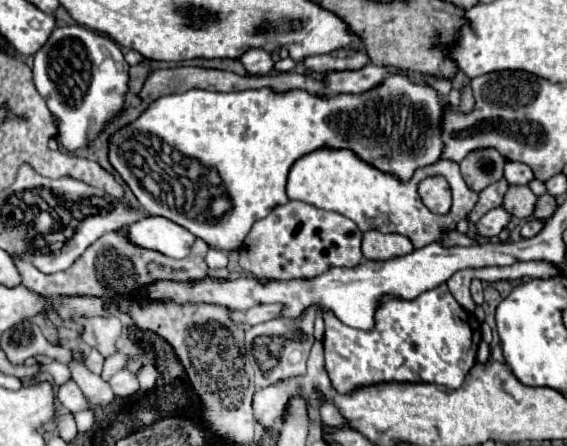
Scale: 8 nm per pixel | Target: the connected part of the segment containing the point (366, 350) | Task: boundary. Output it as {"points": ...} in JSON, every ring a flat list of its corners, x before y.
{"points":[[440,285,432,291,422,293,414,301,402,301,396,297,384,297,382,305,376,311,376,327,372,331,360,331,346,327,332,313,324,313,326,333,324,333,324,355,326,371,332,379,332,385,340,393,350,393,354,387,372,385,380,381,422,381,438,383,450,389,458,389,464,383,464,377,476,363,478,343,480,343,480,323,472,313,456,303,446,285]]}

